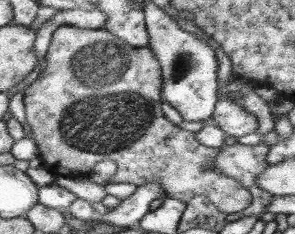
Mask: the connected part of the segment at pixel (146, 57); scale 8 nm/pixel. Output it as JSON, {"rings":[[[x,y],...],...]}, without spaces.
{"rings":[[[65,22],[62,27],[57,28],[52,35],[46,56],[45,56],[45,70],[41,72],[41,76],[37,78],[30,86],[27,86],[23,93],[23,103],[25,106],[26,120],[31,126],[31,132],[33,132],[33,138],[38,147],[38,155],[42,158],[42,167],[45,167],[54,175],[64,176],[77,176],[77,175],[89,175],[93,166],[99,161],[105,159],[111,159],[115,161],[117,165],[117,171],[115,175],[109,179],[109,183],[134,183],[137,186],[145,183],[159,183],[167,197],[177,199],[187,203],[189,199],[197,197],[197,195],[205,195],[219,211],[225,214],[235,214],[243,209],[247,209],[251,205],[251,192],[241,184],[241,181],[237,178],[221,174],[221,172],[215,172],[213,170],[213,163],[215,163],[215,157],[221,153],[221,147],[207,147],[199,140],[197,140],[197,134],[193,131],[187,131],[181,127],[173,124],[163,116],[161,111],[161,93],[162,91],[162,77],[161,77],[161,65],[159,61],[155,59],[149,46],[145,47],[133,47],[129,45],[125,40],[119,39],[119,37],[111,34],[111,32],[99,28],[99,29],[87,29],[87,28],[75,28]]]}

